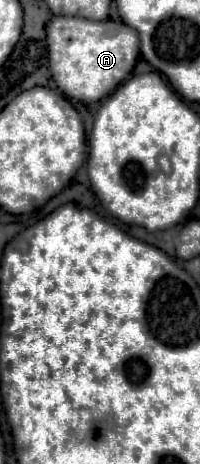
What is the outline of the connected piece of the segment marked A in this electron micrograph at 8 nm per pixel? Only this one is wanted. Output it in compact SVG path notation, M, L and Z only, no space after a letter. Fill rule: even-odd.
M53 17L47 25L49 69L57 87L83 103L97 103L127 79L140 58L139 35L117 21L91 21L81 17Z

